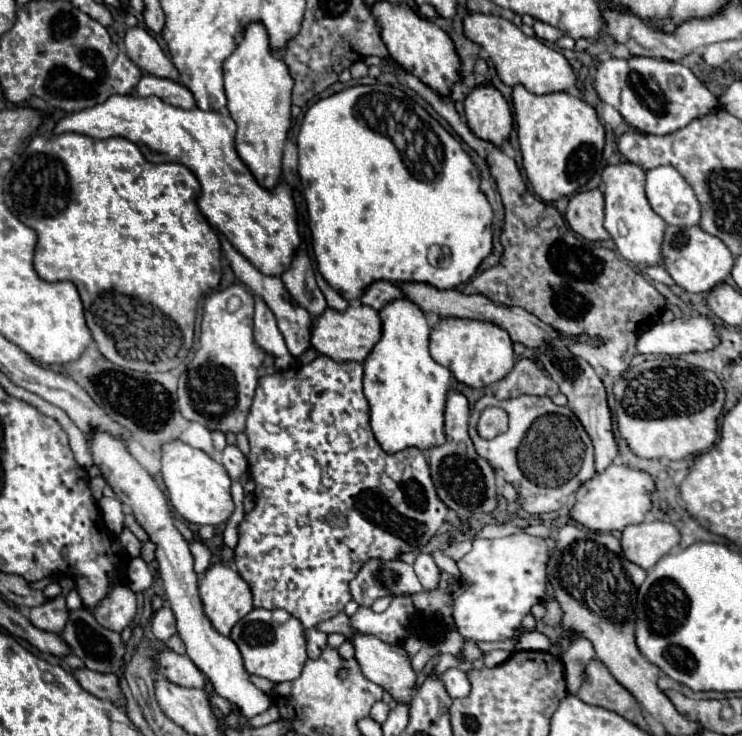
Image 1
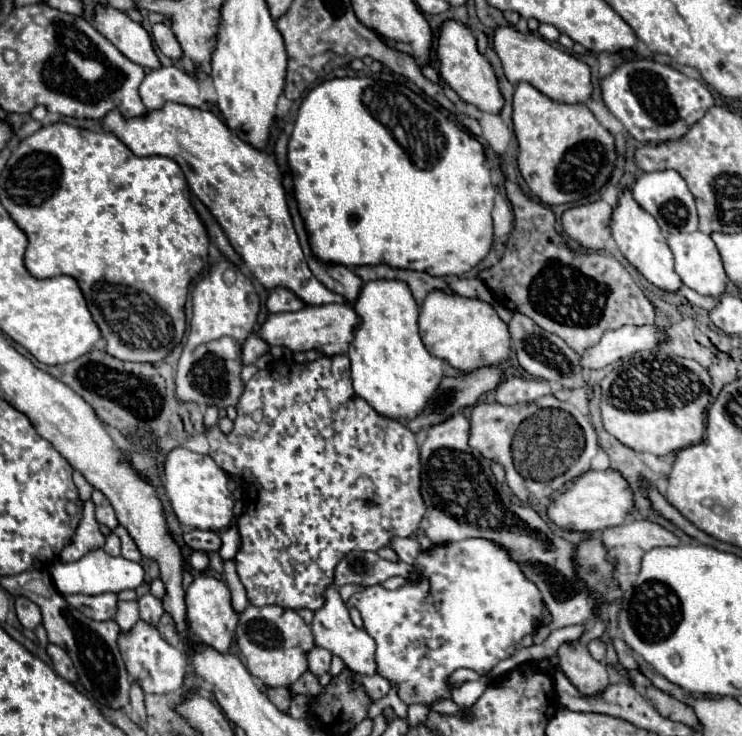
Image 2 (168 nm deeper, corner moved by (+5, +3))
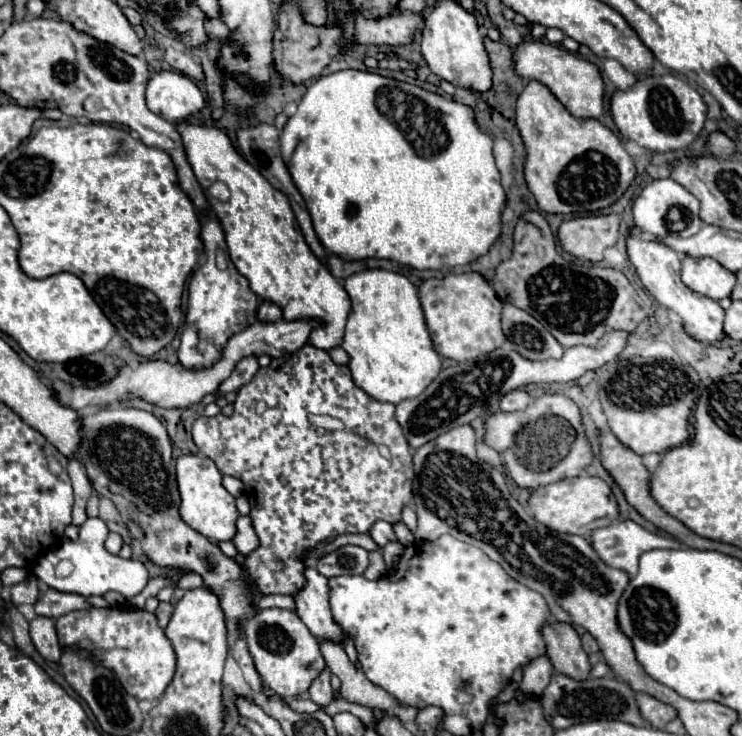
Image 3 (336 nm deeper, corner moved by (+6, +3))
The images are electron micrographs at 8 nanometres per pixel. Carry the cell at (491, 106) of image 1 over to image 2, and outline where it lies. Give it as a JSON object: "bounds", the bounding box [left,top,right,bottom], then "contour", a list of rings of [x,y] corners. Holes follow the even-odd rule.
{"bounds":[437,21,503,113],"contour":[[[445,21],[441,25],[441,35],[439,35],[439,47],[437,47],[437,57],[441,63],[441,79],[465,101],[475,105],[479,111],[485,113],[501,113],[503,109],[503,95],[497,85],[497,77],[489,65],[489,61],[477,51],[475,37],[471,35],[469,27],[457,23],[457,21]]]}

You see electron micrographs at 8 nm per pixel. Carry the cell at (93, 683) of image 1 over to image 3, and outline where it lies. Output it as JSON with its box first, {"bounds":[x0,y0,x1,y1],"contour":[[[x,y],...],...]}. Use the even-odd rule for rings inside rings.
{"bounds":[30,617,60,663],"contour":[[[36,617],[30,621],[30,637],[38,653],[52,663],[60,661],[60,645],[54,631],[54,621],[50,617]]]}

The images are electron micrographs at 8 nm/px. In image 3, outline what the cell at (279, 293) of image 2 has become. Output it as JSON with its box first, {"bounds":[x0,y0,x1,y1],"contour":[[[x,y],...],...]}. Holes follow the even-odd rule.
{"bounds":[258,303,282,323],"contour":[[[262,303],[258,307],[258,321],[264,321],[264,323],[272,323],[272,321],[278,321],[282,319],[282,309],[274,303]]]}

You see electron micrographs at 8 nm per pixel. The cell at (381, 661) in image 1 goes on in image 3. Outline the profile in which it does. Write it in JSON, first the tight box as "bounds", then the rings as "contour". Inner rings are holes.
{"bounds":[292,567,342,643],"contour":[[[312,567],[304,569],[304,577],[306,585],[292,595],[296,603],[296,615],[318,641],[332,639],[336,643],[342,643],[342,629],[338,627],[338,623],[334,623],[330,615],[330,603],[326,599],[328,579]]]}

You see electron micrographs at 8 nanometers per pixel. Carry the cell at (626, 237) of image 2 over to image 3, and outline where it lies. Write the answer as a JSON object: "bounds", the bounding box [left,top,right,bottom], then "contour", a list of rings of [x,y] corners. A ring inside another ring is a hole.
{"bounds":[628,227,726,345],"contour":[[[634,227],[630,231],[630,237],[628,237],[628,255],[630,255],[630,261],[636,267],[636,273],[638,273],[640,281],[642,281],[642,285],[652,295],[652,299],[656,299],[660,305],[664,305],[670,311],[674,311],[676,315],[680,315],[684,331],[692,339],[696,339],[700,343],[704,341],[704,343],[718,345],[726,337],[724,331],[722,331],[724,309],[720,307],[718,301],[690,291],[680,281],[680,257],[674,251],[670,251],[670,247],[666,247],[666,245],[662,245],[658,241],[644,239],[642,231],[638,231],[638,227]]]}

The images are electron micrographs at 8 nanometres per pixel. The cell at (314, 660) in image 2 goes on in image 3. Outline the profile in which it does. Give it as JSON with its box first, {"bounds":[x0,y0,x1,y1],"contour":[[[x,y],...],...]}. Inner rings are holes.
{"bounds":[310,669,334,709],"contour":[[[330,669],[322,671],[322,675],[312,683],[312,687],[310,687],[310,699],[312,699],[320,709],[324,709],[326,705],[332,703],[334,691],[332,691],[332,687],[330,687]]]}

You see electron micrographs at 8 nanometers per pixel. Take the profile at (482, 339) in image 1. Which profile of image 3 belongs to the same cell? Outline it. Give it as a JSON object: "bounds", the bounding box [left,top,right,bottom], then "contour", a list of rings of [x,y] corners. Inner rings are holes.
{"bounds":[418,273,506,363],"contour":[[[448,273],[444,279],[424,279],[418,287],[418,297],[438,355],[462,363],[490,353],[506,341],[500,327],[502,301],[480,273]]]}

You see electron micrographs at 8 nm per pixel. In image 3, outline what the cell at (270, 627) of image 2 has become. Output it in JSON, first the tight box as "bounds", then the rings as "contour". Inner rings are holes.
{"bounds":[244,609,326,697],"contour":[[[264,609],[244,627],[246,645],[254,659],[256,671],[262,681],[280,697],[306,697],[312,681],[326,669],[326,661],[320,653],[316,637],[300,621],[294,611],[288,609]]]}

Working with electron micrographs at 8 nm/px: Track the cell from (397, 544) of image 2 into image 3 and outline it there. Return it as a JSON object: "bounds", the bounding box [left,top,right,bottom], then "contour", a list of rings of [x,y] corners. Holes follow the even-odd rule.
{"bounds":[368,521,394,547],"contour":[[[376,521],[376,523],[370,527],[368,535],[374,539],[374,543],[376,543],[378,547],[384,547],[388,541],[394,541],[394,529],[392,529],[392,525],[386,523],[386,521]]]}

